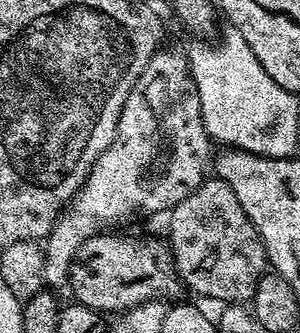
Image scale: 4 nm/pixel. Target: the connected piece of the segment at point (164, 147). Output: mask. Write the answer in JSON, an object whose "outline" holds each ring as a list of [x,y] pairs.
{"outline":[[[157,49],[130,96],[126,96],[110,148],[92,165],[88,179],[61,210],[52,231],[43,239],[44,284],[49,291],[71,295],[72,261],[86,240],[135,214],[171,211],[205,181],[204,165],[210,162],[210,130],[202,120],[188,55],[183,49],[164,49]]]}

